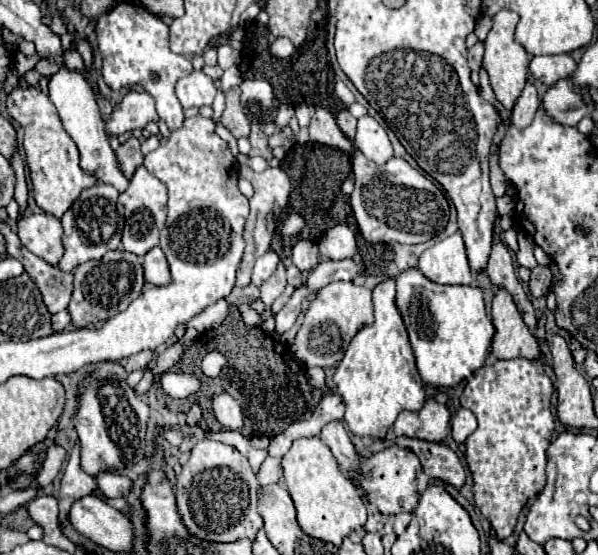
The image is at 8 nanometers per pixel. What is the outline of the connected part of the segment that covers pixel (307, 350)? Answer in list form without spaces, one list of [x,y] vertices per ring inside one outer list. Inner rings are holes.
[[[332,281],[318,291],[318,295],[310,301],[310,307],[304,315],[304,321],[296,333],[296,339],[290,347],[292,357],[302,367],[332,367],[340,363],[352,335],[364,325],[372,323],[372,291],[368,287],[354,285],[352,281]]]

